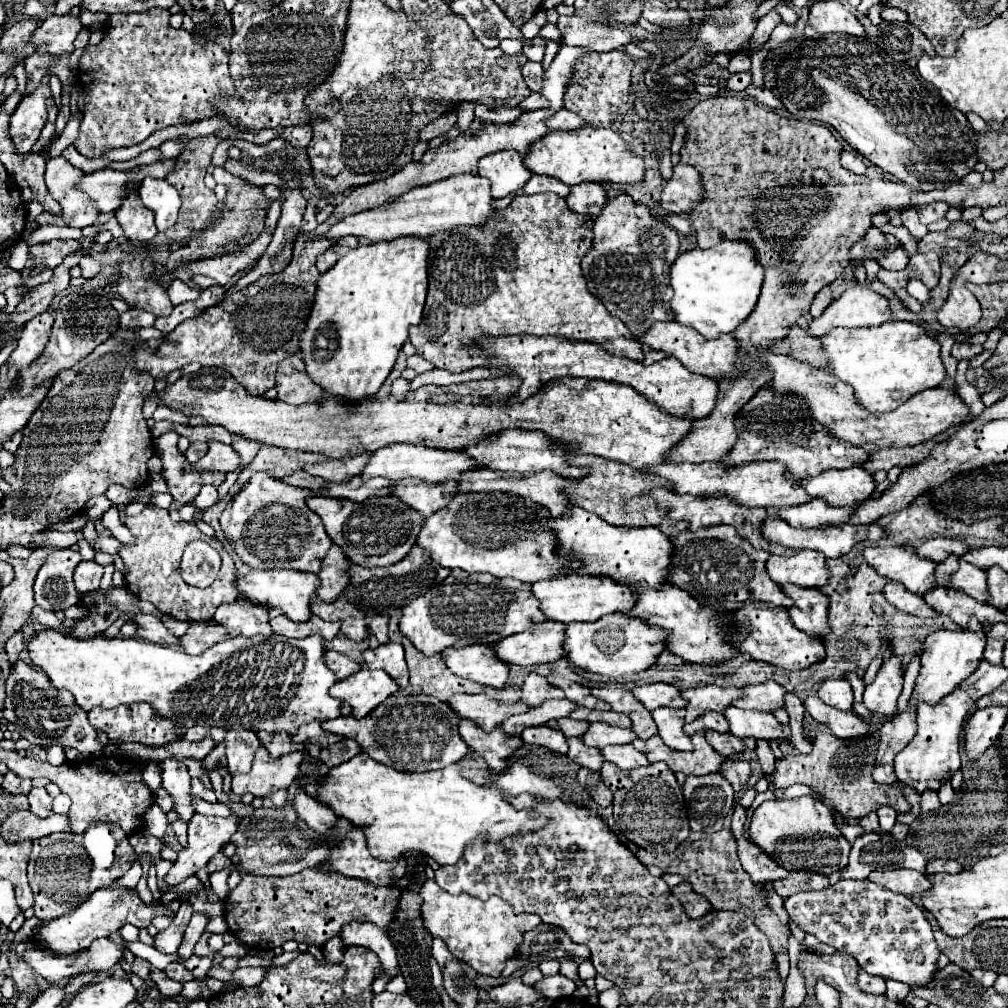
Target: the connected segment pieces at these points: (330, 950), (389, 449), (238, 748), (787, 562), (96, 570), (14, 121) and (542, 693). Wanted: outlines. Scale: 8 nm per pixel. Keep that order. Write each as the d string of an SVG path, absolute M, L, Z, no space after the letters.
M335 936L335 938L331 938L331 940L323 946L323 956L325 956L325 960L329 960L329 962L337 962L337 960L341 960L341 952L343 952L343 950L345 950L345 946L343 946L341 938Z
M389 444L375 454L371 454L361 480L369 480L375 476L383 476L389 480L405 480L405 478L419 478L425 482L445 482L445 480L459 480L463 472L477 468L469 456L463 452L453 450L437 450L427 448L423 444Z
M229 730L223 742L229 760L229 772L249 772L255 750L259 748L257 734L249 730Z
M797 550L793 556L771 556L767 572L777 584L791 582L803 588L823 586L829 578L825 556L815 550Z
M81 560L75 568L75 586L77 586L77 592L85 594L85 592L91 592L93 588L99 588L99 582L101 582L101 576L103 576L103 566L93 562L93 560Z
M41 82L33 94L23 96L15 114L11 116L9 132L19 152L31 152L31 146L41 136L47 122L47 100L53 98L49 82Z
M529 674L521 686L521 702L525 702L527 706L537 706L541 704L543 700L549 700L549 698L563 698L565 694L551 686L543 676L539 674Z

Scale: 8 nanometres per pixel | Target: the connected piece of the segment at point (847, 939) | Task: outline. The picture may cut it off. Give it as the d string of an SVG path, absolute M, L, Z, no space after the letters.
M839 880L823 890L797 892L785 898L785 910L803 932L851 954L867 974L915 986L929 984L937 970L939 948L921 908L871 880Z

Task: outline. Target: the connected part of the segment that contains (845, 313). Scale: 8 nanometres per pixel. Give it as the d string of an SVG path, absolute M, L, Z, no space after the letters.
M855 284L847 288L819 318L811 320L809 334L823 336L837 326L863 328L879 326L889 320L893 320L889 300L877 294L869 284Z

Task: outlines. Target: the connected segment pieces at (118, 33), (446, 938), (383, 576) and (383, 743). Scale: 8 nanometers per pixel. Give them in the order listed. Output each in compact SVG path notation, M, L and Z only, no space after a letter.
M151 8L143 14L111 14L103 40L97 46L89 46L81 56L79 84L83 92L87 92L87 104L79 138L73 142L79 154L99 158L105 150L141 144L155 130L219 116L213 102L223 96L241 98L229 74L229 52L219 44L197 46L185 28L175 30L169 26L169 16L165 8Z
M427 880L421 888L421 914L425 920L425 928L439 936L451 954L459 960L465 960L475 972L487 976L499 976L505 968L505 962L517 954L519 944L523 942L523 934L541 924L537 914L515 914L513 906L499 896L491 896L489 900L481 900L475 896L449 894L435 880Z
M413 546L411 552L393 566L363 568L363 566L351 564L347 574L351 580L349 580L349 586L343 590L343 596L365 614L387 614L389 610L403 608L405 604L413 602L417 596L423 596L425 592L429 592L429 588L445 580L451 574L451 570L433 562L429 558L429 552L425 552L423 548Z
M393 694L365 718L357 720L353 716L339 716L335 720L321 722L325 732L333 732L341 738L355 738L361 752L389 768L403 772L439 770L461 760L469 752L469 746L459 736L457 724L459 716L445 702L425 694Z

